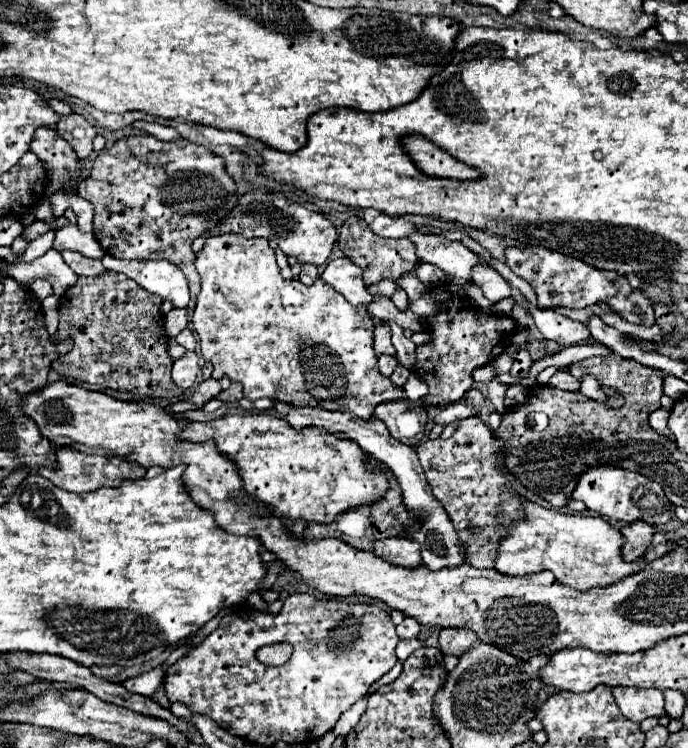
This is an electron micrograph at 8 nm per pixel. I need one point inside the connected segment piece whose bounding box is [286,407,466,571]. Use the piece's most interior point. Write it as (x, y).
(440, 547)

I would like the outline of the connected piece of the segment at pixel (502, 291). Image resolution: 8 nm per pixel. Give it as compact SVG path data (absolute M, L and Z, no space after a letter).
M476 265L476 269L472 269L472 277L470 283L478 285L484 293L484 297L488 297L492 303L510 297L510 285L504 277L500 277L490 265Z

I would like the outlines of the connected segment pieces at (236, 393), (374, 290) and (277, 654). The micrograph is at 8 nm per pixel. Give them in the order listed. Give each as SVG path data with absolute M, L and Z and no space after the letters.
M232 383L230 389L226 389L226 391L222 391L222 393L218 395L220 401L240 401L242 397L244 397L244 395L242 395L242 389L240 389L240 385L236 385L236 383Z
M378 281L374 285L368 285L368 291L372 295L380 295L380 297L392 297L392 293L396 291L396 283L392 281Z
M274 643L274 645L266 645L262 649L258 649L256 657L260 663L264 665L282 665L290 659L292 655L292 645L290 643Z

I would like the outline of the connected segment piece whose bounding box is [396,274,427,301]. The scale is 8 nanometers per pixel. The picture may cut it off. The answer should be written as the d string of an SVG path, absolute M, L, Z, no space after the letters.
M413 274L398 279L396 283L407 293L409 301L418 300L427 291L426 286Z

